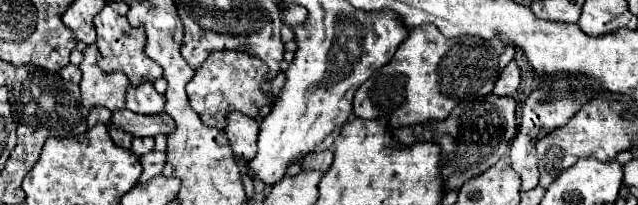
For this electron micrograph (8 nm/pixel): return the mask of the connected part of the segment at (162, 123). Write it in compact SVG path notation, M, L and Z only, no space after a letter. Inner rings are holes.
M129 109L115 111L111 115L111 125L117 125L117 127L121 127L133 135L141 135L141 137L155 137L159 133L167 135L175 129L175 121L171 121L171 117L167 117L167 113L137 115L137 113L131 113Z

